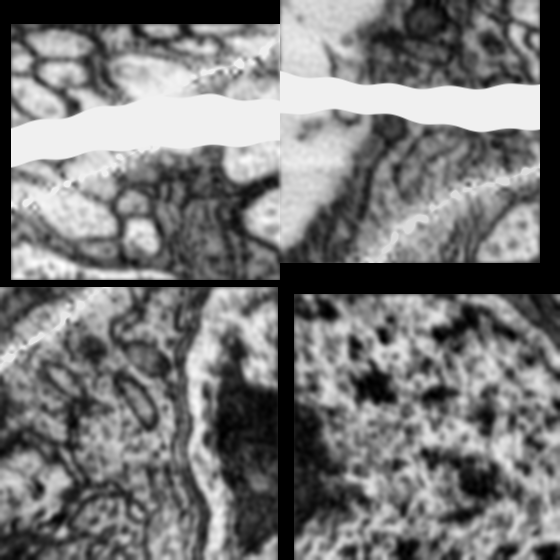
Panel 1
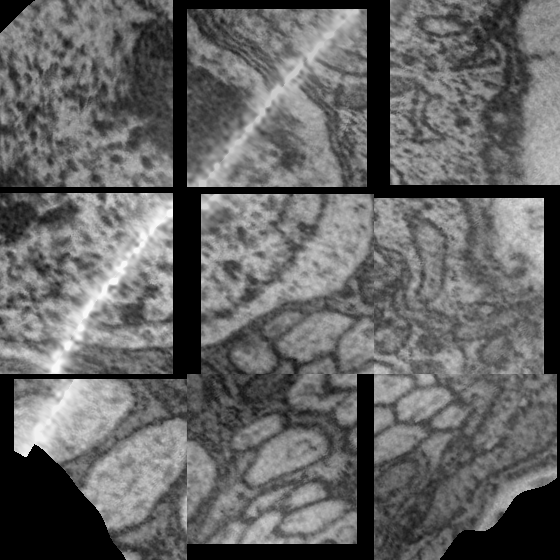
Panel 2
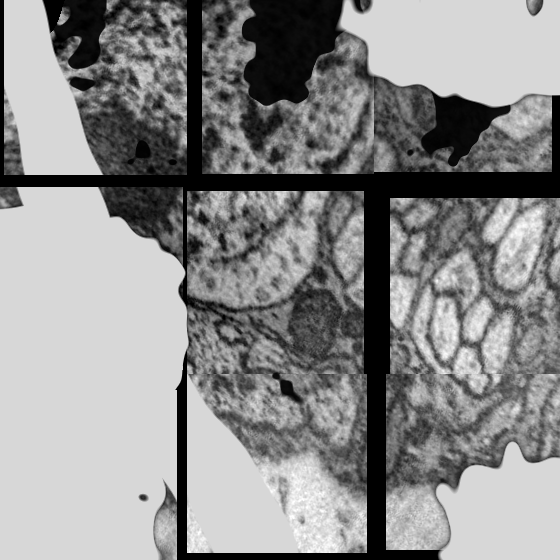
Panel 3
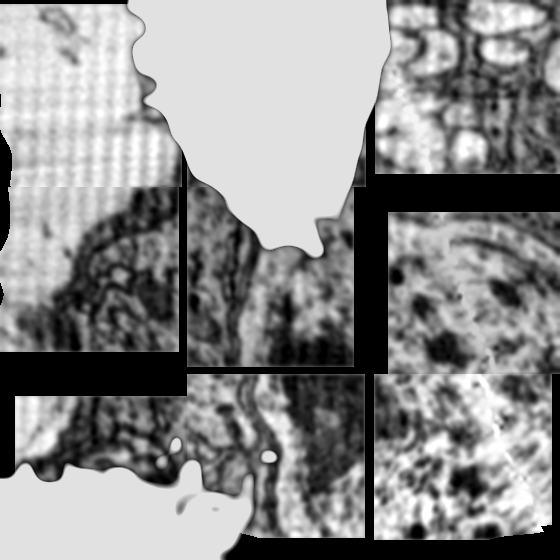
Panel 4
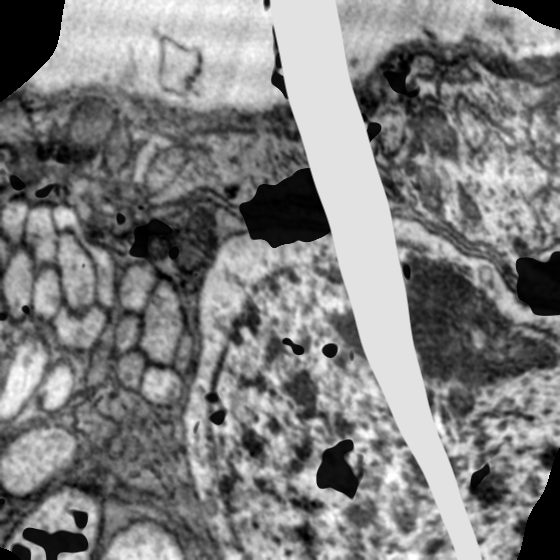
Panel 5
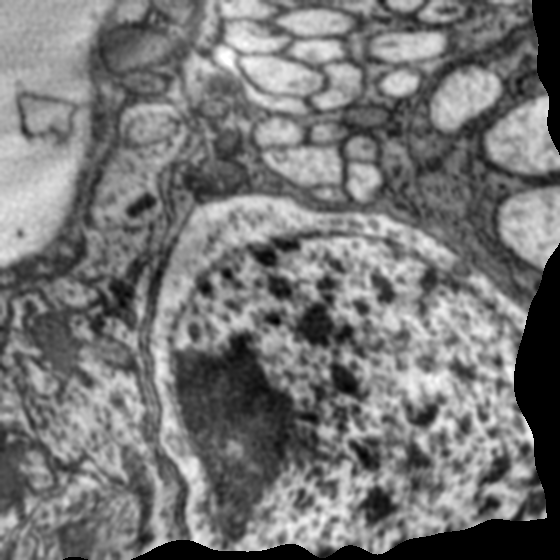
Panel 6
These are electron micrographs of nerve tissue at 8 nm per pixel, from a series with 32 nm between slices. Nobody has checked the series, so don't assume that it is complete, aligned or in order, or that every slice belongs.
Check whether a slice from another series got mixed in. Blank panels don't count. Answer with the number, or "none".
none

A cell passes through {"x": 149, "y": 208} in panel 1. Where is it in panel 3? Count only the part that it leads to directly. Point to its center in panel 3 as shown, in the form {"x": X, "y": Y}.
{"x": 425, "y": 212}

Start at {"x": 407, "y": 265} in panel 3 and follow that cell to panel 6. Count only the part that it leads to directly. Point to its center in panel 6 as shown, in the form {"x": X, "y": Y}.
{"x": 321, "y": 134}

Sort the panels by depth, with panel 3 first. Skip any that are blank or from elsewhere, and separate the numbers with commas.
3, 2, 1, 4, 5, 6

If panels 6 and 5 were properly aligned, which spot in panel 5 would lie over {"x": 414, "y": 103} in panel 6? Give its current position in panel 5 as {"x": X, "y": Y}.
{"x": 67, "y": 413}

